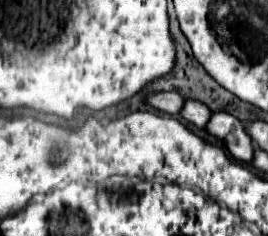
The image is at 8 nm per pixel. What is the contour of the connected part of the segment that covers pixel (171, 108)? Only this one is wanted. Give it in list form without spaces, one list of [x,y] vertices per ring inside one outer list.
[[[156,92],[156,94],[146,96],[146,104],[166,114],[178,114],[184,104],[184,98],[178,92]]]

